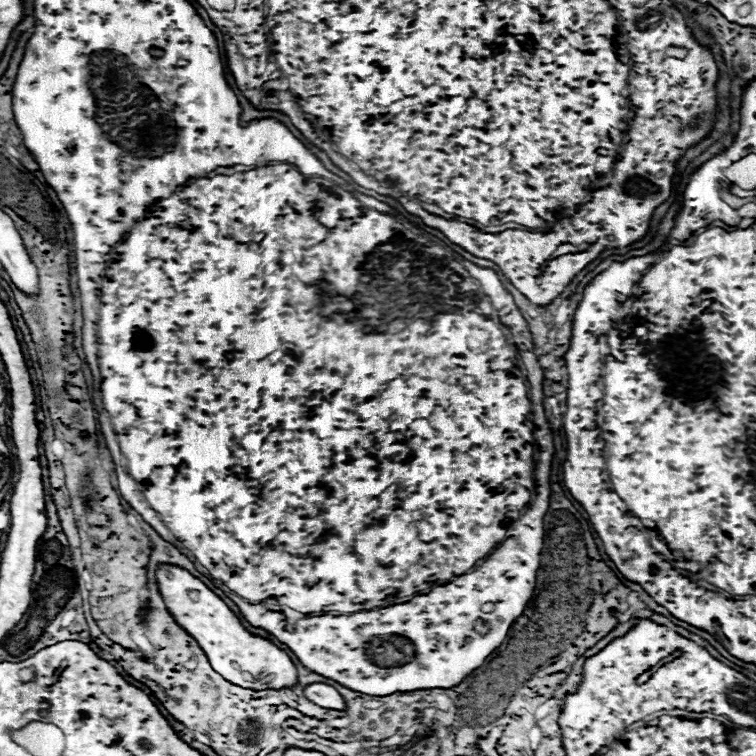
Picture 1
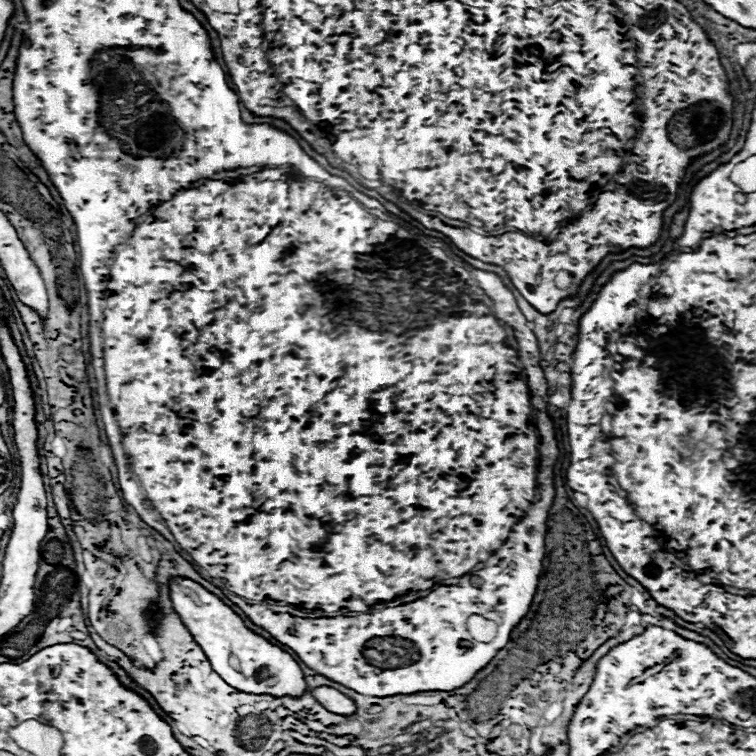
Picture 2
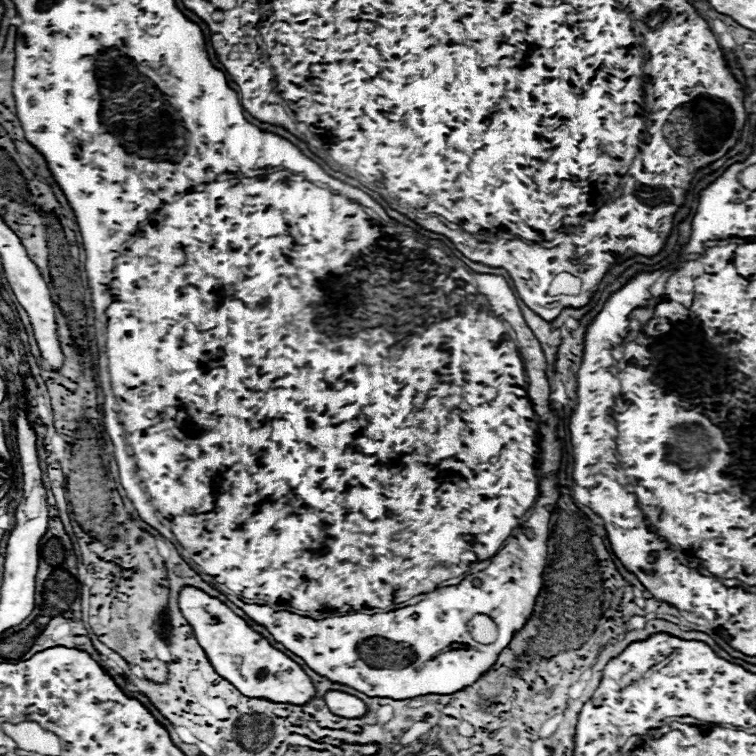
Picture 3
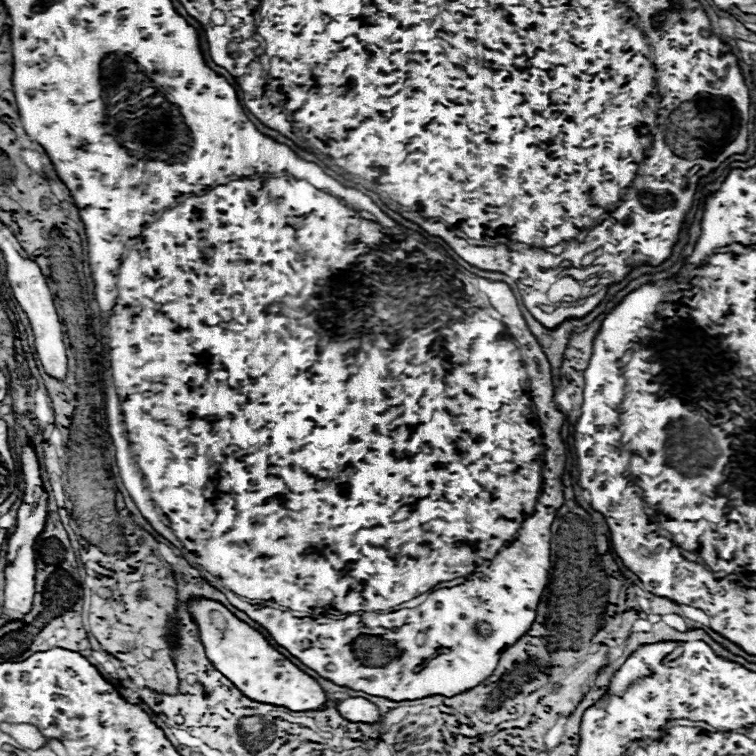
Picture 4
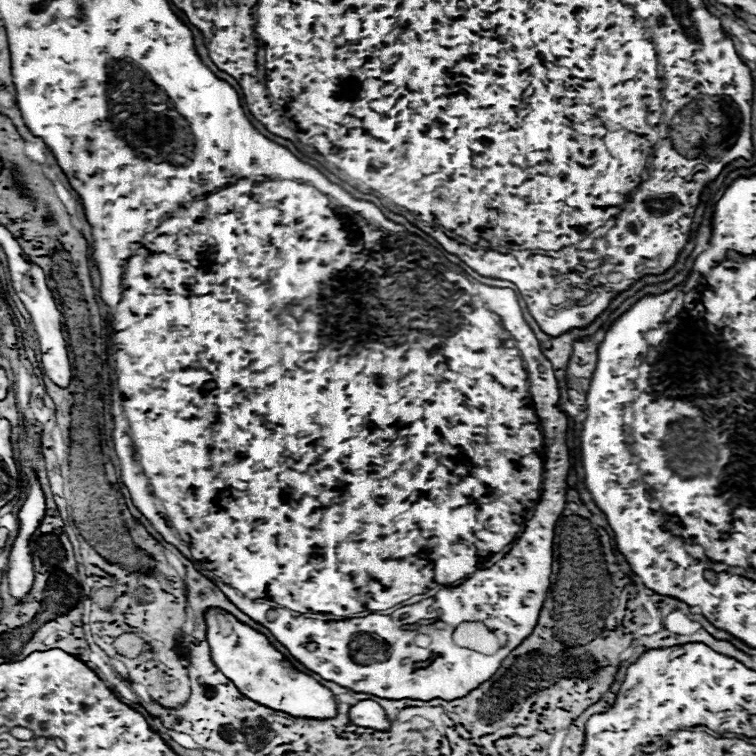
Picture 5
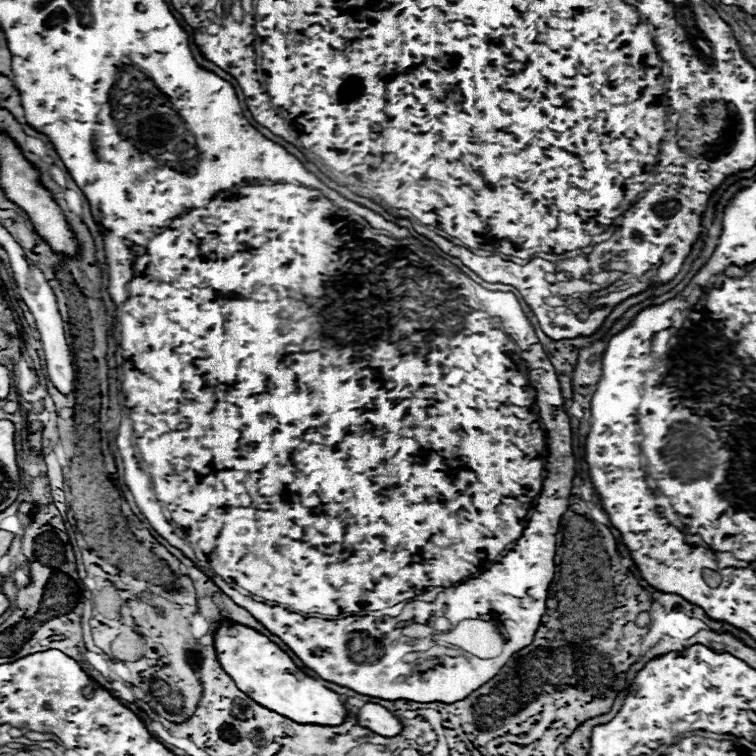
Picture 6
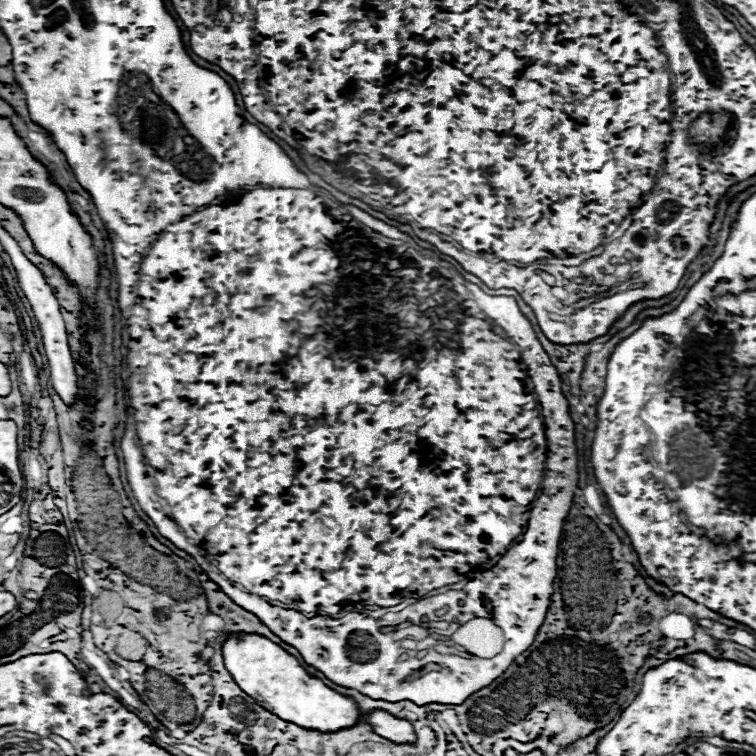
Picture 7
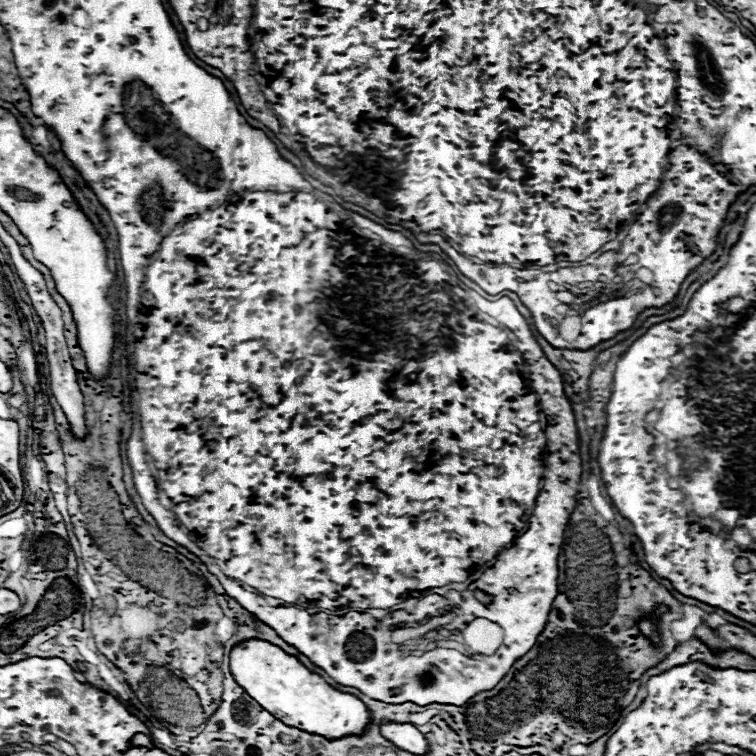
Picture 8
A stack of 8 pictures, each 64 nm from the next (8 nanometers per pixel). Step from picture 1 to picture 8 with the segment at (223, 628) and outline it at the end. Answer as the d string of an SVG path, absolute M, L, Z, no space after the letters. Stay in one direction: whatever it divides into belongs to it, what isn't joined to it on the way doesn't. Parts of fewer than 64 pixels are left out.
M252 638L234 646L230 652L230 672L264 710L286 726L302 732L338 740L346 736L362 736L372 722L372 714L360 698L336 690L322 676L310 672L296 656L286 654L282 648L266 640Z

